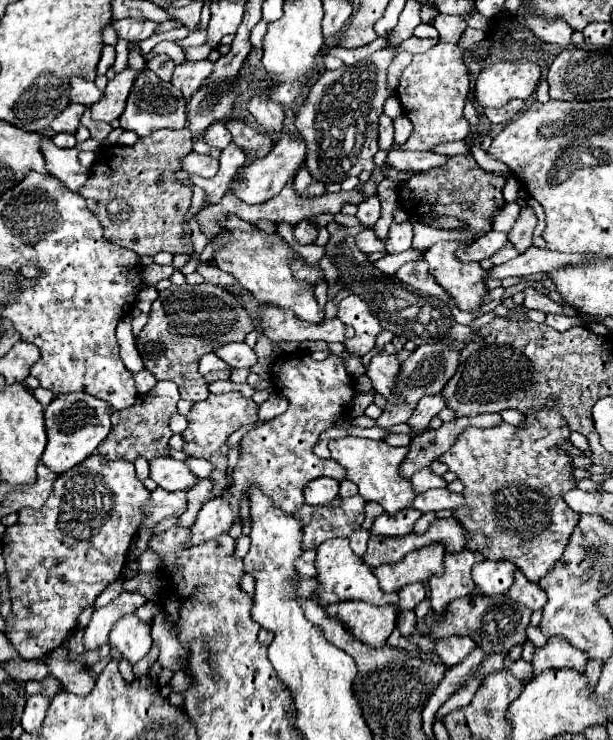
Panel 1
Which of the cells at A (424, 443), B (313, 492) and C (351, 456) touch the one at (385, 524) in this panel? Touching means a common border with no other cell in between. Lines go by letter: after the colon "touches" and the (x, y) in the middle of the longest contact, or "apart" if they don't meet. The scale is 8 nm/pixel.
A: apart
B: apart
C: touches (397, 511)

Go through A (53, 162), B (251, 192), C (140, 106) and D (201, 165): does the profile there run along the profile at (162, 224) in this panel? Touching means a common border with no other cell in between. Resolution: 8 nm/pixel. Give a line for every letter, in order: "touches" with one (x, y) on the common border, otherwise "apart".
A: touches (85, 181)
B: apart
C: touches (162, 129)
D: touches (182, 158)

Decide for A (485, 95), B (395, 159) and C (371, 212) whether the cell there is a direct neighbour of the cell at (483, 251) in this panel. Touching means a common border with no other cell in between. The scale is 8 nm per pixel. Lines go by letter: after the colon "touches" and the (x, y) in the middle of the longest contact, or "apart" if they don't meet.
A: apart
B: apart
C: apart

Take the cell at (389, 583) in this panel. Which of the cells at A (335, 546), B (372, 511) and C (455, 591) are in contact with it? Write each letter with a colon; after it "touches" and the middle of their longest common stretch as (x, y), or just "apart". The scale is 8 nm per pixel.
A: touches (380, 586)
B: apart
C: touches (443, 569)

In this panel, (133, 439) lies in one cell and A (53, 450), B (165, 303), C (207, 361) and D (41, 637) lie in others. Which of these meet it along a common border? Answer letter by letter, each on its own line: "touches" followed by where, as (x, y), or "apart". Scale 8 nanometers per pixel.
A: touches (107, 433)
B: touches (174, 383)
C: apart
D: touches (115, 459)

